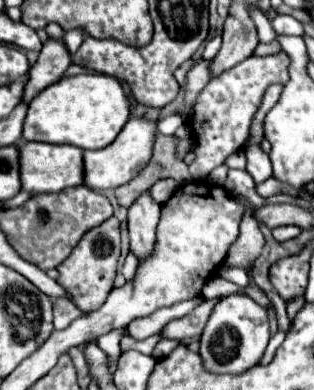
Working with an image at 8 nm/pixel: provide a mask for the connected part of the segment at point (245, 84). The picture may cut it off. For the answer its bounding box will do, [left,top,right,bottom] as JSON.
[190,52,290,178]

